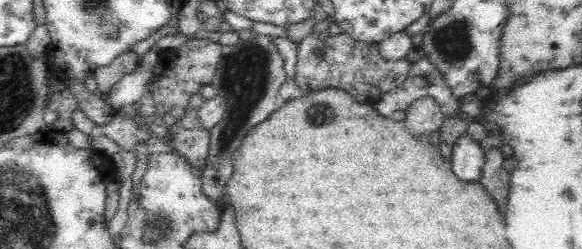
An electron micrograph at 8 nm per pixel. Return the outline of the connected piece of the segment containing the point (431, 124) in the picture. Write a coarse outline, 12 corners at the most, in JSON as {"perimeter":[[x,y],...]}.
{"perimeter":[[430,96],[413,101],[405,127],[416,138],[439,132],[446,117]]}

